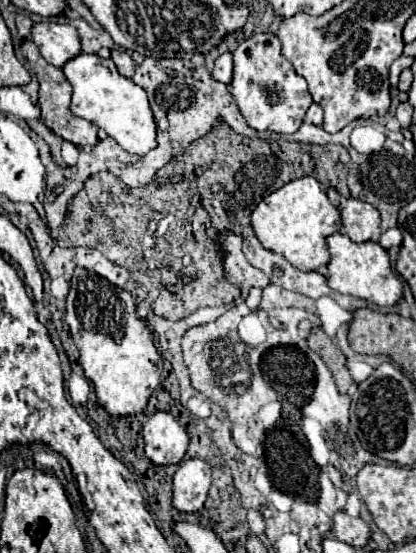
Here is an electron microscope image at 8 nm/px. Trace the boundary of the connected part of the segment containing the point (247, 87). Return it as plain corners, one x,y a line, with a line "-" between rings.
268,32
254,34
238,44
234,50
234,80
230,82
230,92
236,98
248,126
278,134
294,134
312,104
312,96
306,80
282,56
280,48
280,40

